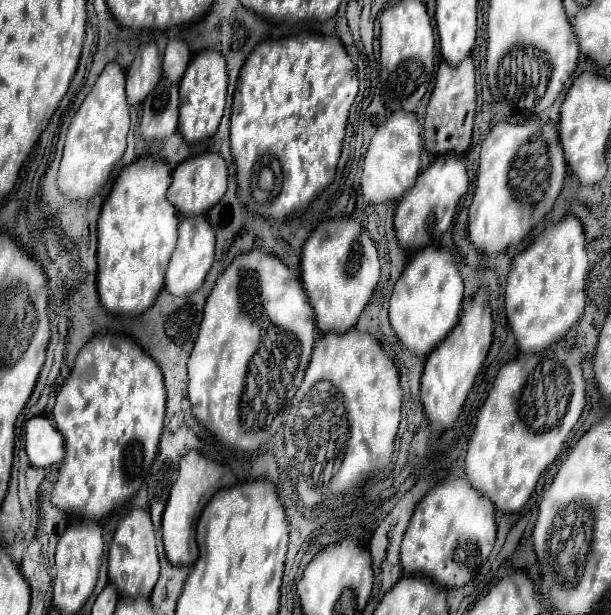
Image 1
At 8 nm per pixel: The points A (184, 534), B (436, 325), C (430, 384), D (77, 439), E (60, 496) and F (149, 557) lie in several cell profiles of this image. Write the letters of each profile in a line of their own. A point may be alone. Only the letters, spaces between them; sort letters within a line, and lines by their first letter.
A
B
C
D E
F

